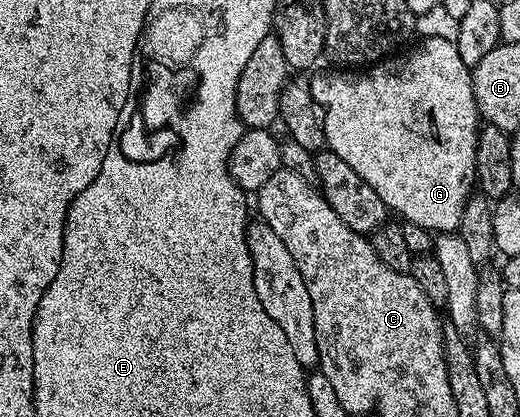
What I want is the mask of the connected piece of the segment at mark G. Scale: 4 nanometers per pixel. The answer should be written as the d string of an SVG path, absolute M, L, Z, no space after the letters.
M422 37L418 45L406 57L389 55L384 59L362 68L360 71L333 71L337 73L321 73L314 81L308 82L309 91L313 96L318 110L323 111L323 126L325 131L325 144L335 155L357 171L371 187L389 211L398 213L402 222L417 225L420 229L428 229L434 234L451 233L460 226L461 212L467 199L474 192L477 168L475 167L475 151L477 150L477 130L479 128L479 114L477 104L473 98L473 74L470 66L459 59L456 44L447 39Z

